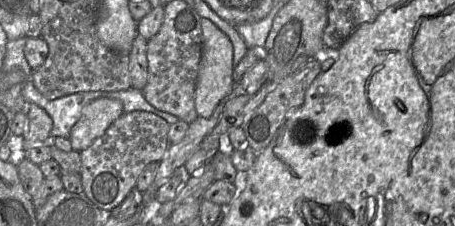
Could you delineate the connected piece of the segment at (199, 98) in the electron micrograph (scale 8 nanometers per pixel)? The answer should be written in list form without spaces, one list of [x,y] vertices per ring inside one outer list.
[[[201,18],[202,54],[196,80],[194,105],[198,116],[208,118],[217,105],[233,96],[233,45],[228,36],[209,19]]]

